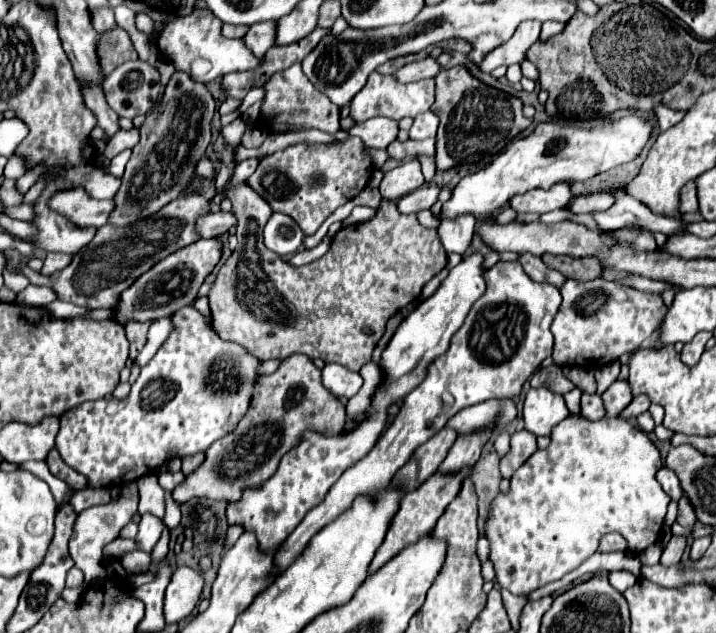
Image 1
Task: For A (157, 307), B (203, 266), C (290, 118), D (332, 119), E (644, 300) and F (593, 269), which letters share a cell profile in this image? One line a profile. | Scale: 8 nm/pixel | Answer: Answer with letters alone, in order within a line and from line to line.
A B
C D
E
F

